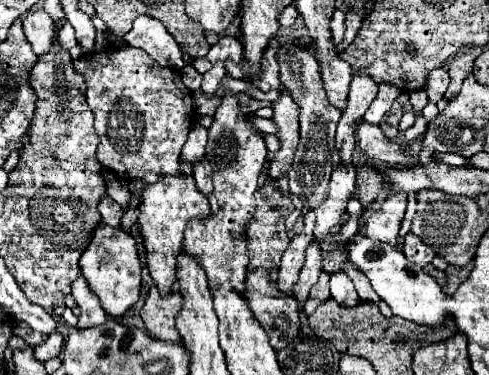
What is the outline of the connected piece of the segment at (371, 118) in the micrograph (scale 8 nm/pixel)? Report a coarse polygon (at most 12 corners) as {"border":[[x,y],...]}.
{"border":[[382,82],[364,120],[378,124],[398,98],[394,84]]}

